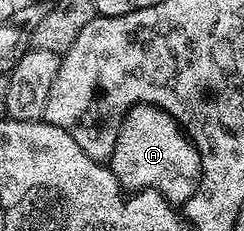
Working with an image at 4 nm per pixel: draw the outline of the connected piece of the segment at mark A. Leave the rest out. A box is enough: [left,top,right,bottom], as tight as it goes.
[108,104,202,207]

